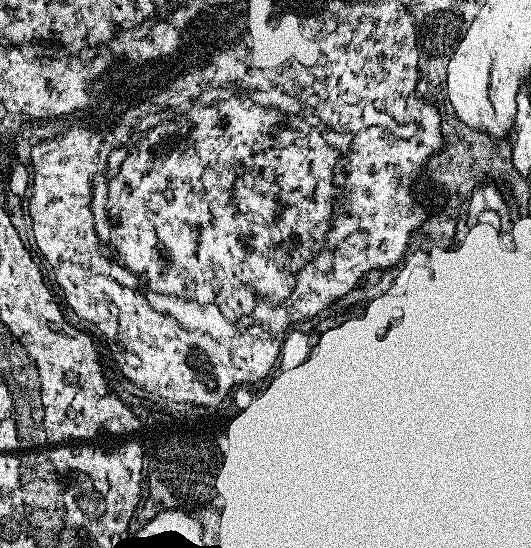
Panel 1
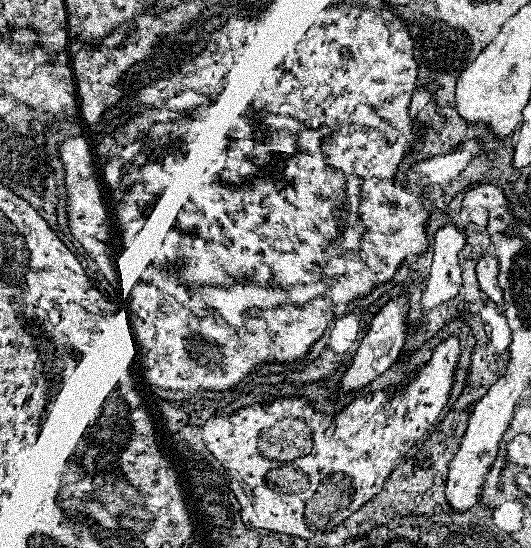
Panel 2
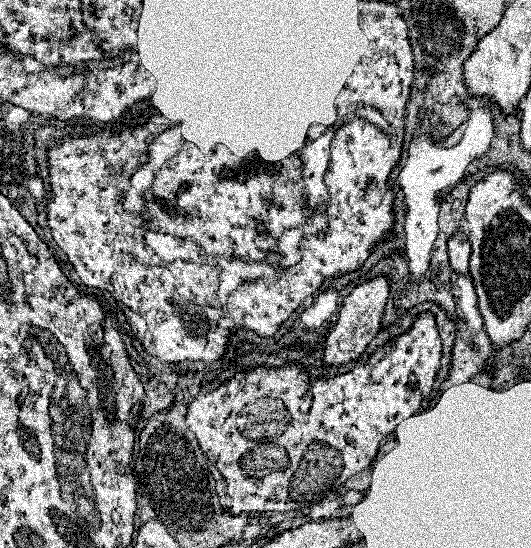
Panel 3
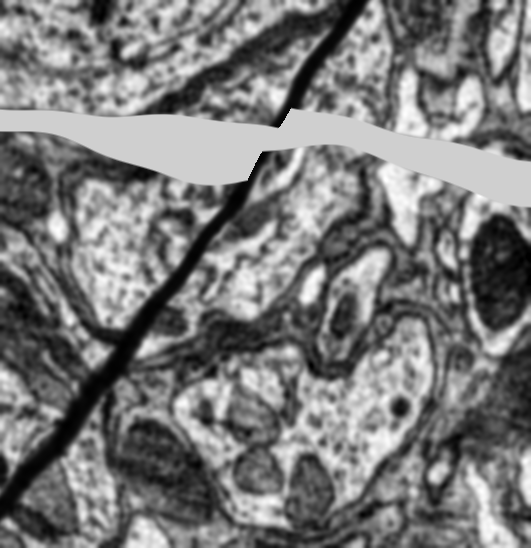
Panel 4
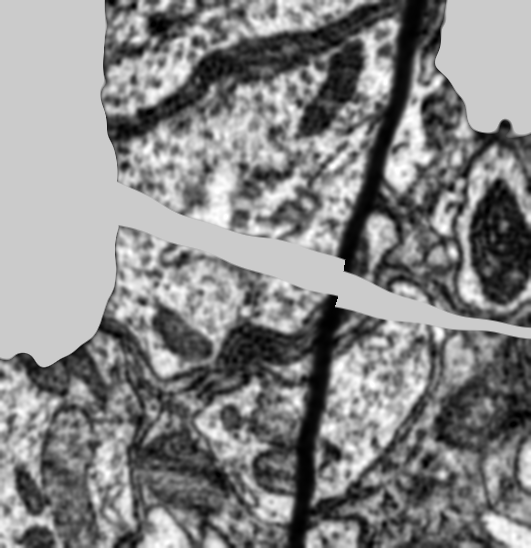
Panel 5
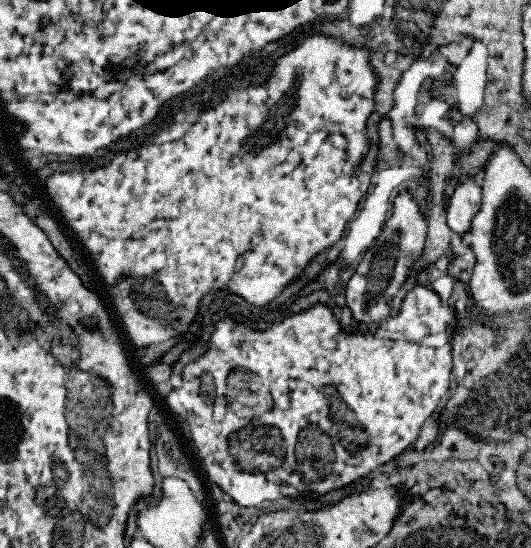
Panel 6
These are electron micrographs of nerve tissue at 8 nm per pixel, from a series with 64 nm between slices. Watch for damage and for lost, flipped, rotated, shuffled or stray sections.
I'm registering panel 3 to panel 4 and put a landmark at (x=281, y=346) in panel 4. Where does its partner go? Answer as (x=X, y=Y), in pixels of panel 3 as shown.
(x=298, y=346)

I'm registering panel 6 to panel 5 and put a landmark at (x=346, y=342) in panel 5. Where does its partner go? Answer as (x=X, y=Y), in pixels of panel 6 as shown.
(x=369, y=337)

